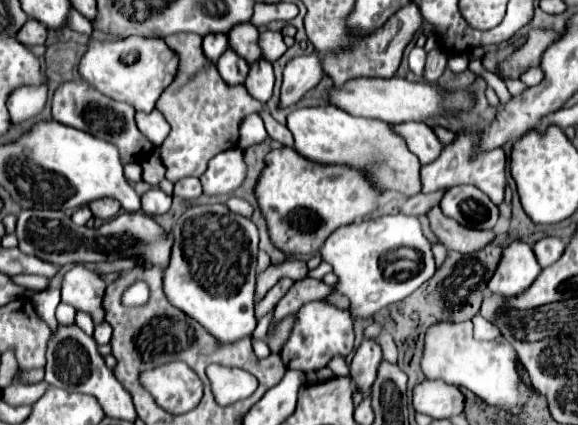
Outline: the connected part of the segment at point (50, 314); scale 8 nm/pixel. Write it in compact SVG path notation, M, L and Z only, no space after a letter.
M46 288L42 292L38 292L36 296L32 296L34 308L38 310L38 314L42 314L42 320L46 320L46 324L54 330L56 322L56 306L60 304L60 290L58 288Z

